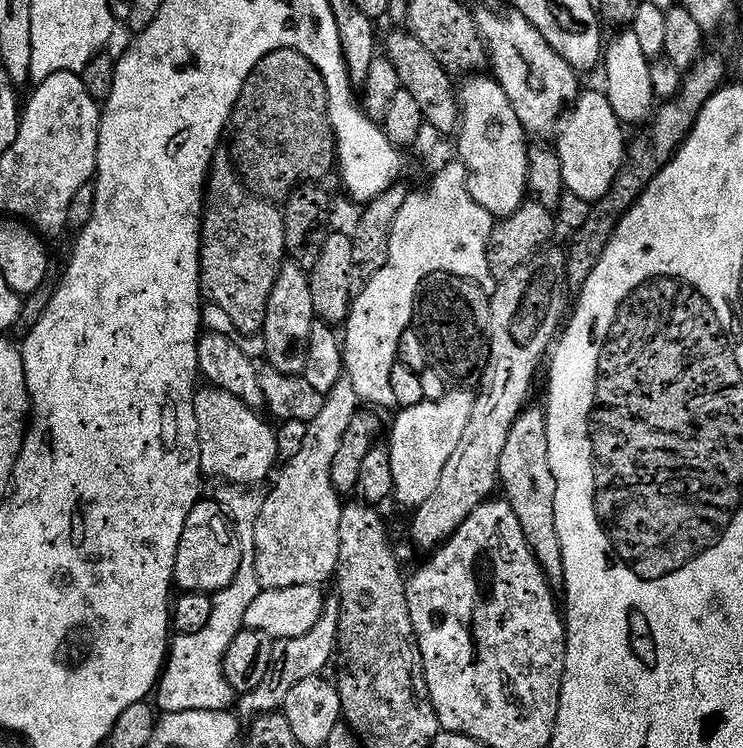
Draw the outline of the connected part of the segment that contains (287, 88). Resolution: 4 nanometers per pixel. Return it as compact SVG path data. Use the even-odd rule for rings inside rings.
M292 48L266 54L254 66L236 103L235 124L231 155L238 171L251 191L273 202L287 201L303 185L324 182L337 167L326 82L314 62Z

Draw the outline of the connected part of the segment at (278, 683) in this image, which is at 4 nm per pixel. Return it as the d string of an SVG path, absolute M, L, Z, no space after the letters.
M328 598L324 602L322 618L318 620L318 626L314 626L314 630L310 630L310 634L302 634L302 638L286 638L273 643L270 670L266 670L266 678L262 678L258 690L243 693L239 697L238 708L240 704L241 712L239 715L255 718L265 716L268 712L281 711L290 690L294 690L294 686L298 686L298 682L306 682L306 678L321 675L325 671L323 668L331 662L332 656L334 660L338 652L339 639L340 602L339 599Z

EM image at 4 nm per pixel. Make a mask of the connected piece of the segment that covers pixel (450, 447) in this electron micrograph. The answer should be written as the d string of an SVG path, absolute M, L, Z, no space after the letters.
M450 390L445 396L425 398L418 406L400 408L395 413L392 444L387 445L390 466L394 466L395 503L407 510L415 510L434 494L438 478L442 478L442 469L446 462L450 462L450 454L458 450L458 442L462 442L466 422L470 422L470 414L476 405L473 393L468 392L471 391Z

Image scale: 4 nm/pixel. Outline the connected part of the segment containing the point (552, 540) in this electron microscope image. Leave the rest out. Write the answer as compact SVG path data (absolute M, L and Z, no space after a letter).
M525 407L514 422L502 450L499 483L503 495L518 514L522 522L522 532L530 542L534 558L546 574L549 584L560 586L564 583L564 563L562 562L562 538L558 538L558 522L554 518L554 498L556 483L554 470L550 470L550 442L548 441L548 417L545 409Z

